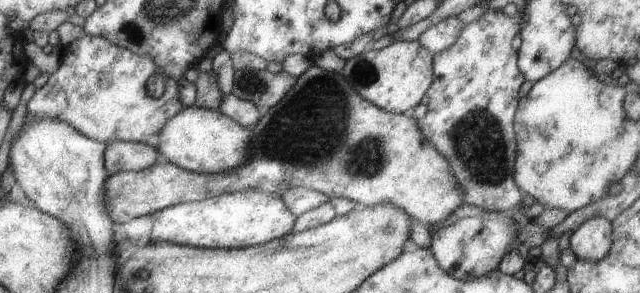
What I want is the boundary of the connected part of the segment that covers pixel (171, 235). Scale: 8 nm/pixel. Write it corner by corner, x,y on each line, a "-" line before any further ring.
256,190
224,193
154,212
150,238
152,242
166,240
198,248
248,248
292,233
296,217
282,202
281,196

